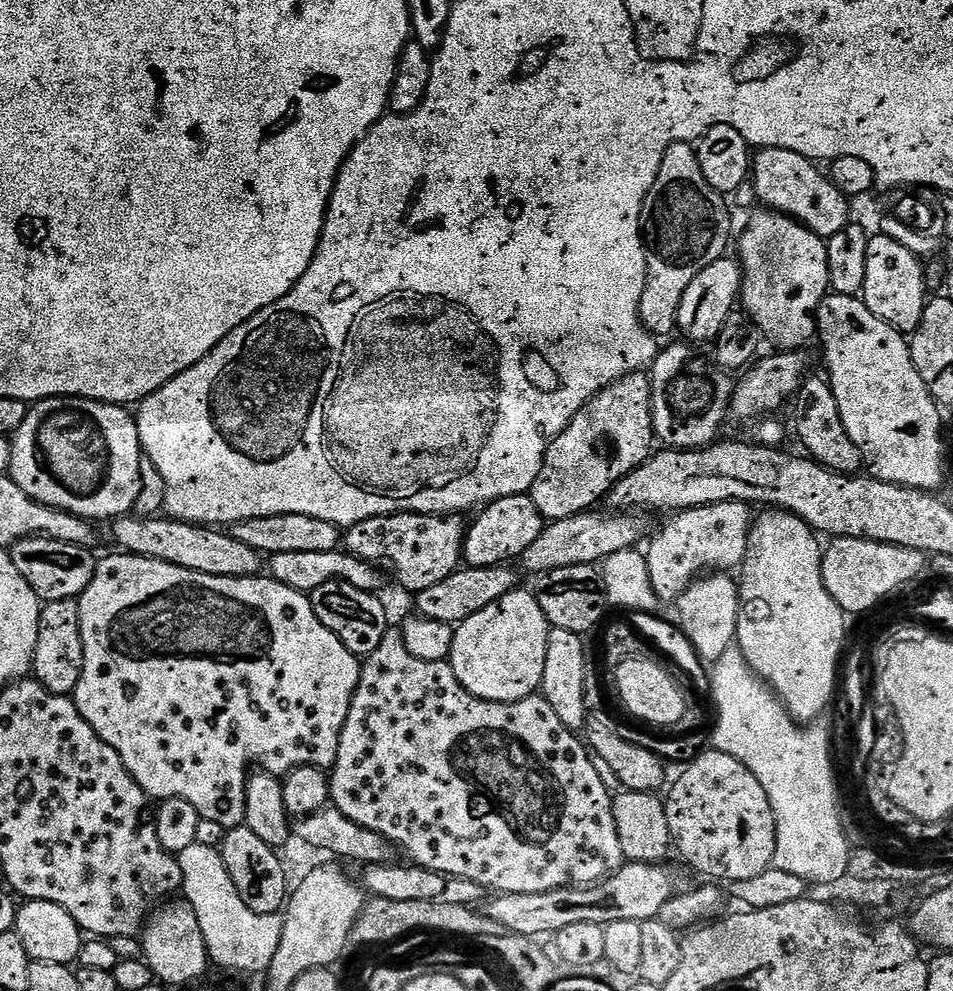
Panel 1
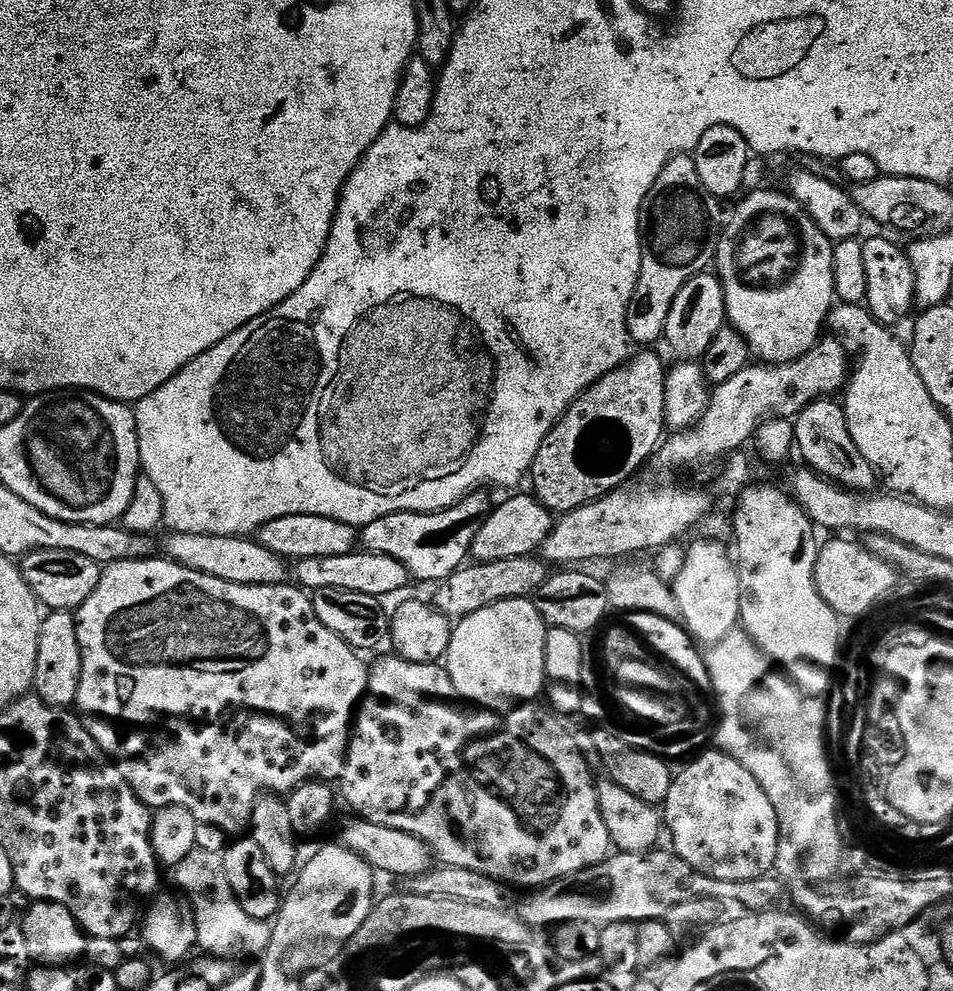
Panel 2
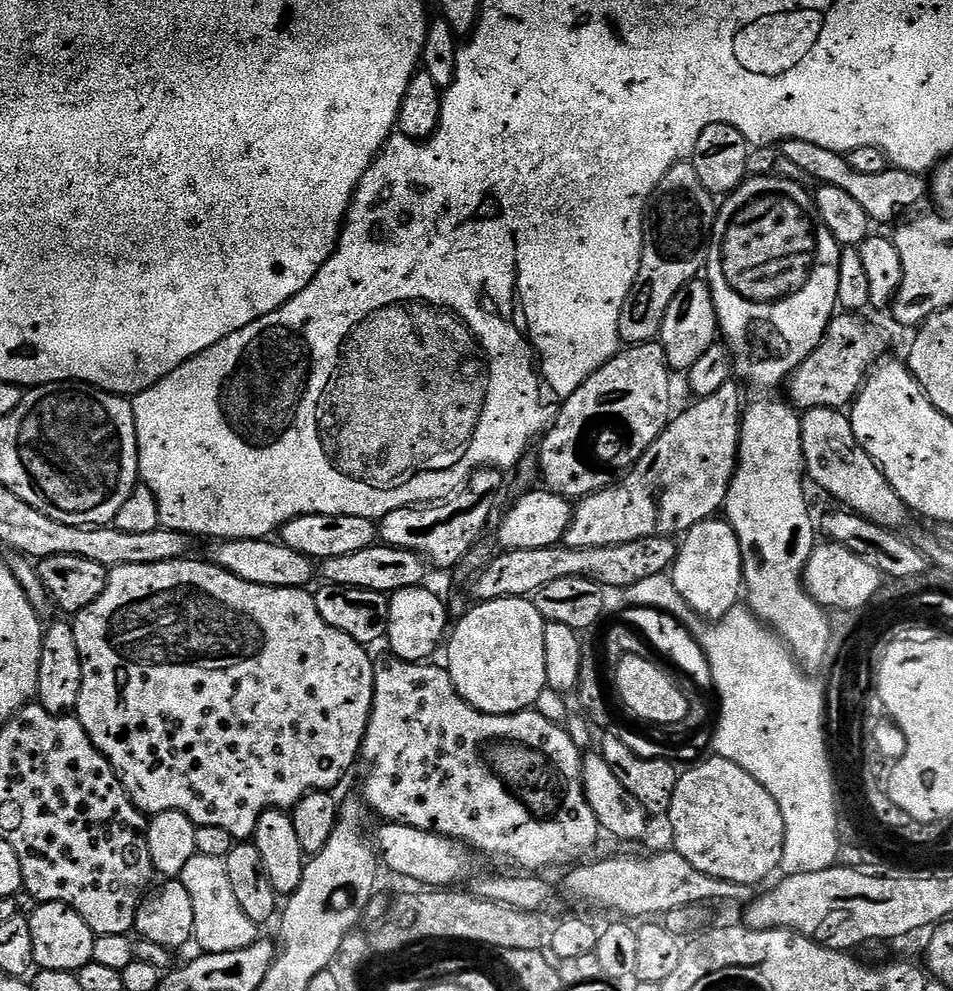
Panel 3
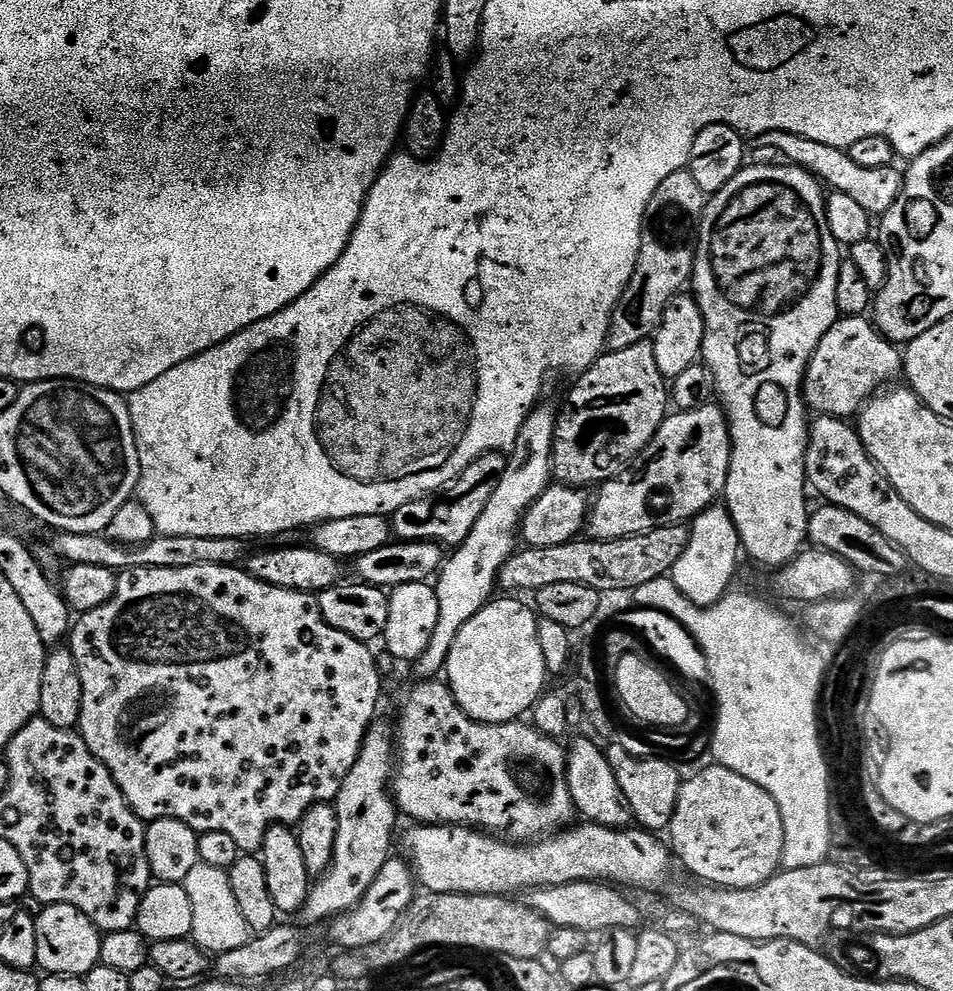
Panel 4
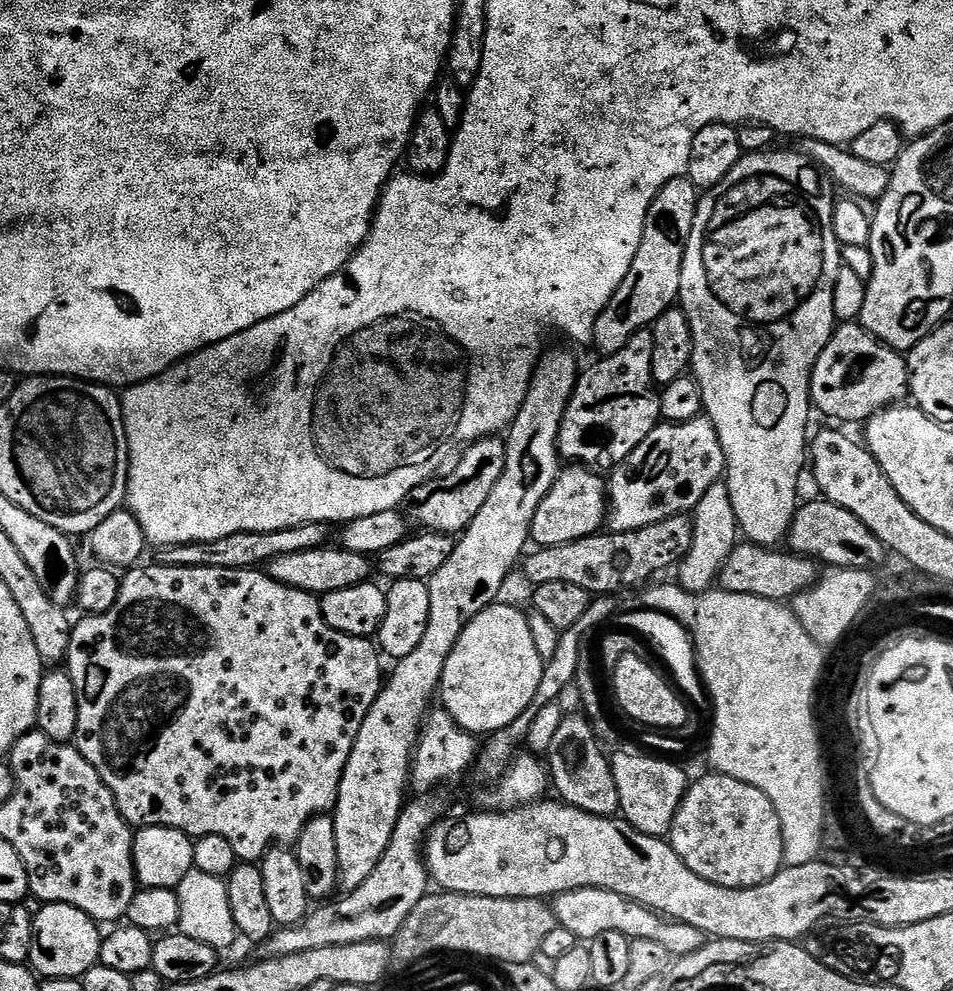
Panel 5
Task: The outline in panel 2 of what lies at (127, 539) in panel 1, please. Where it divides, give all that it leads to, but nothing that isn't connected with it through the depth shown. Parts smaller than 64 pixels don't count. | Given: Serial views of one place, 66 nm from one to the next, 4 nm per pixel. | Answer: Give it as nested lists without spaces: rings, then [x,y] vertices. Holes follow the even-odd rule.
[[[169,531],[167,535],[164,544],[162,540],[163,555],[190,570],[198,570],[202,574],[210,574],[214,578],[239,584],[289,583],[289,561],[276,554],[274,550],[266,550],[266,546],[262,546],[259,539],[248,536],[211,536],[174,531]]]

